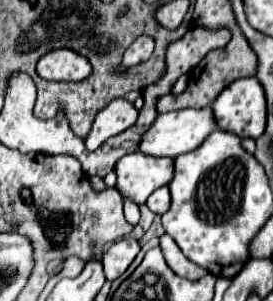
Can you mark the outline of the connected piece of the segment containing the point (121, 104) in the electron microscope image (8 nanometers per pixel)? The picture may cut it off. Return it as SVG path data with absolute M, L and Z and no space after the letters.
M124 98L112 100L102 112L98 112L96 124L92 124L92 132L86 138L88 150L96 150L100 144L104 144L114 134L124 132L136 122L136 118L138 118L138 110L134 108L132 102Z

